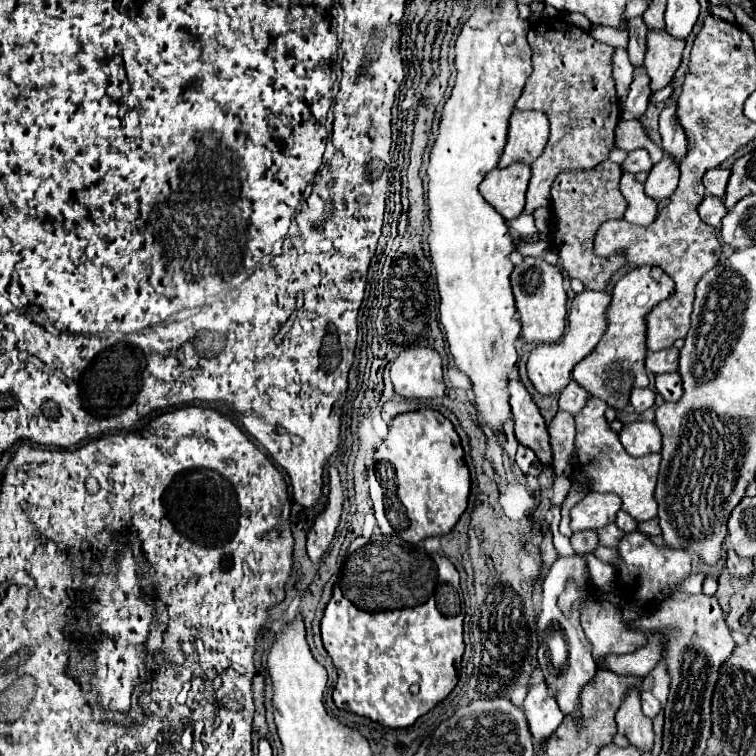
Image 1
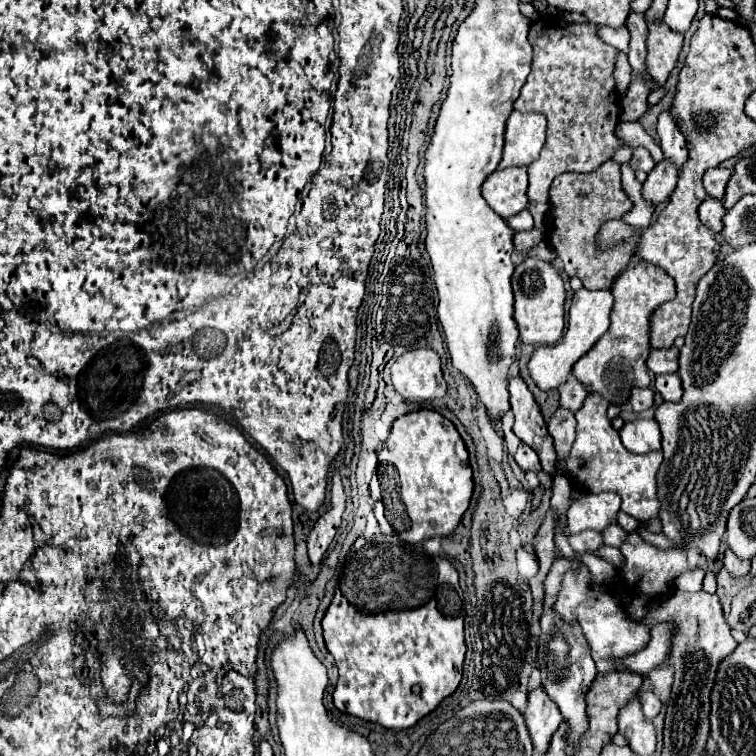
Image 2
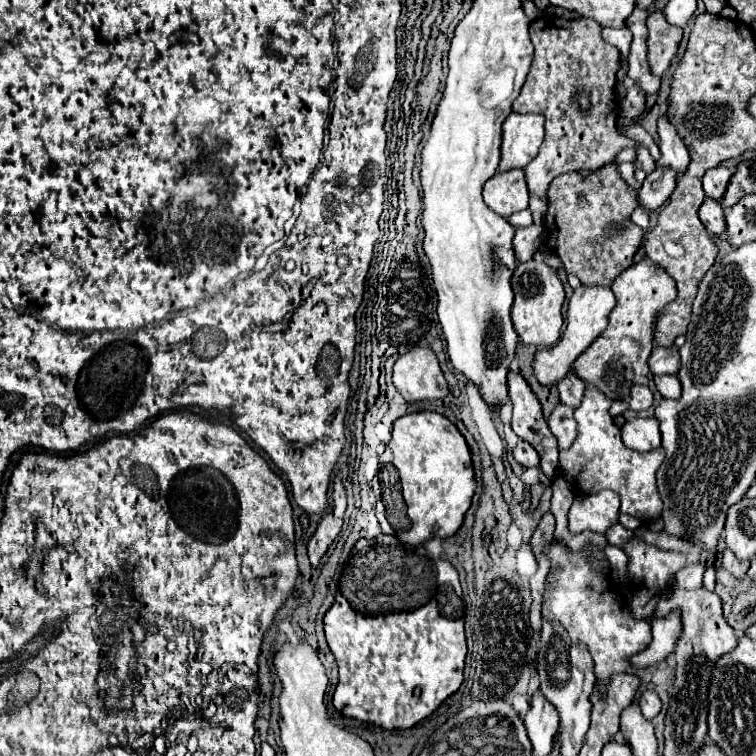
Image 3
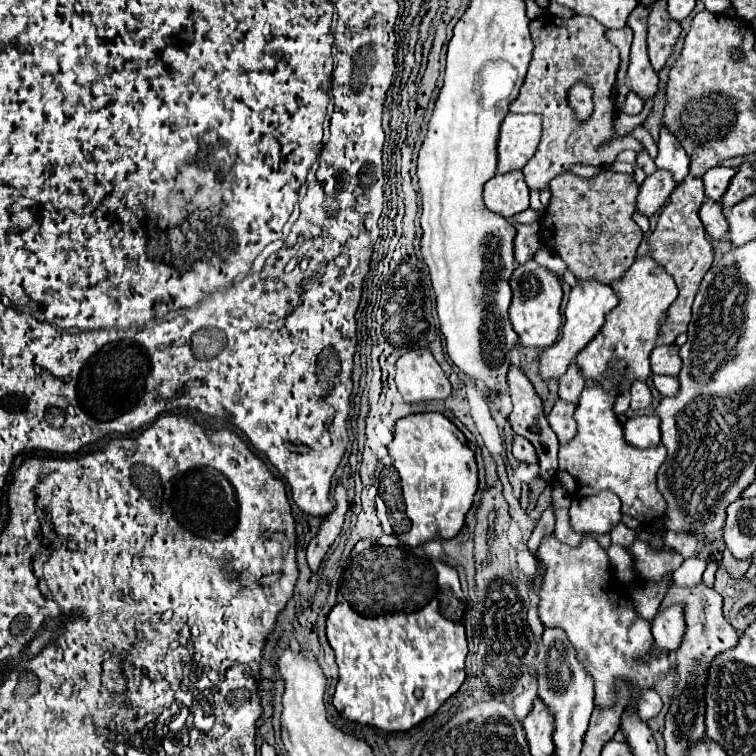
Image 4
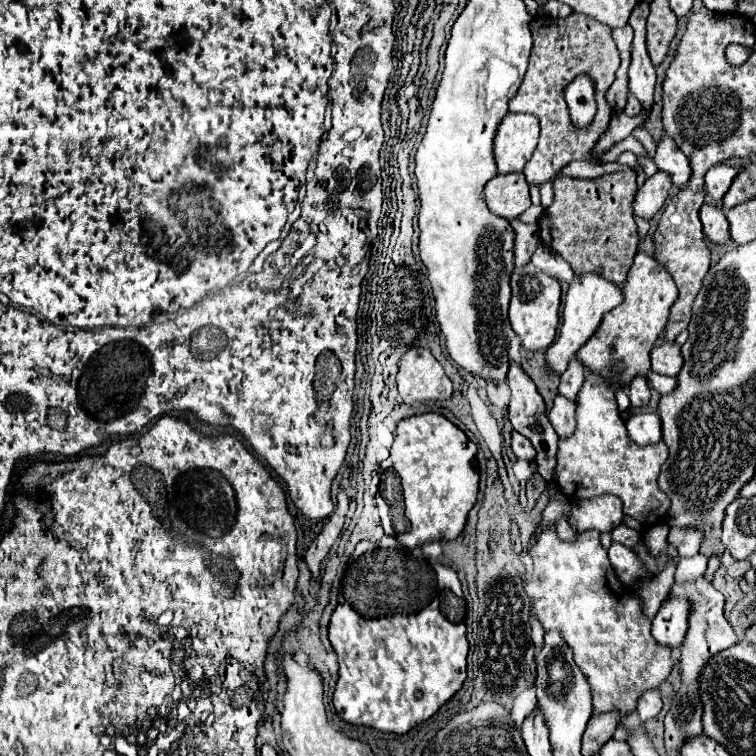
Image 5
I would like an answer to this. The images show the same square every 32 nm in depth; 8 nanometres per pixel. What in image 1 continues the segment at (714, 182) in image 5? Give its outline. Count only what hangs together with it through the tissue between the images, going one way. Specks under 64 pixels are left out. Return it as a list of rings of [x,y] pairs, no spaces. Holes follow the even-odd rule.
[[[712,168],[704,174],[704,186],[706,186],[706,192],[710,196],[716,196],[716,198],[724,198],[724,192],[726,192],[726,184],[728,184],[728,178],[730,178],[730,170],[724,170],[724,168]]]

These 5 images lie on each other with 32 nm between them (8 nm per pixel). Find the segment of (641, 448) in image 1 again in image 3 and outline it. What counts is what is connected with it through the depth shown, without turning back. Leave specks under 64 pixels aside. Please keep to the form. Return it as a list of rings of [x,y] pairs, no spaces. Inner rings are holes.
[[[634,418],[622,426],[622,440],[628,448],[638,452],[648,452],[660,446],[660,428],[658,420],[652,418]]]

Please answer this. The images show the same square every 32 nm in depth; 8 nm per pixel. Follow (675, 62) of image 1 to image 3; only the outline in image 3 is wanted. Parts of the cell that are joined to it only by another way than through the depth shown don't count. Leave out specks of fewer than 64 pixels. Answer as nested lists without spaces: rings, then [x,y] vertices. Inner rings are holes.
[[[662,10],[648,16],[648,30],[648,62],[652,72],[660,78],[676,54],[678,42],[682,40],[682,30],[666,22],[666,14]]]

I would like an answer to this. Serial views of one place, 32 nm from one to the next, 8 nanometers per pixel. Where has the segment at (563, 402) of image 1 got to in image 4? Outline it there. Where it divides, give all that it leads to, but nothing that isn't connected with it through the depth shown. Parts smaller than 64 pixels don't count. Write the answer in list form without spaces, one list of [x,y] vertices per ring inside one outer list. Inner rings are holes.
[[[572,362],[566,370],[564,376],[560,376],[560,398],[562,400],[568,400],[570,404],[578,404],[580,400],[580,392],[584,388],[584,376],[578,368],[576,362]]]

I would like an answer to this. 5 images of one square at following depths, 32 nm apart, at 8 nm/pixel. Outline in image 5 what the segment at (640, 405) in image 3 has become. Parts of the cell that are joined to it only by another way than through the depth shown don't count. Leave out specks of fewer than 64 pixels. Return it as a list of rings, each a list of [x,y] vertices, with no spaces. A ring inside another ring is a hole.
[[[634,376],[632,384],[630,384],[630,394],[628,396],[630,396],[632,408],[640,408],[640,406],[648,404],[648,400],[650,400],[650,388],[648,388],[646,378]]]

